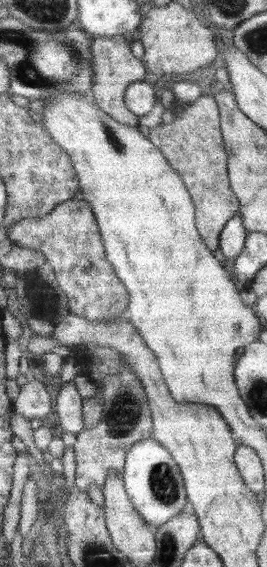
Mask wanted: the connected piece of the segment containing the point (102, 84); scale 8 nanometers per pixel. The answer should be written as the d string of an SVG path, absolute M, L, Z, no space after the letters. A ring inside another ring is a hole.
M123 35L115 37L95 37L91 41L93 52L93 70L95 70L94 87L92 90L93 100L102 110L119 120L121 123L130 126L138 126L138 116L131 111L125 103L128 87L136 81L143 81L148 74L143 58L136 58L132 54L132 48Z

